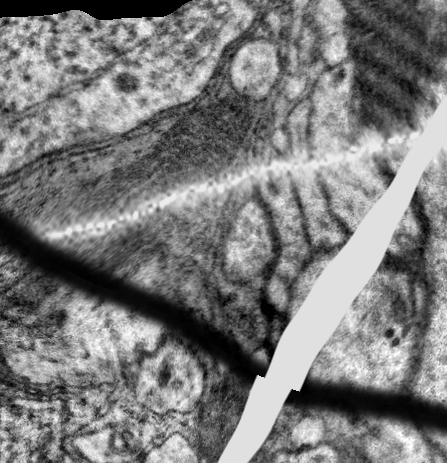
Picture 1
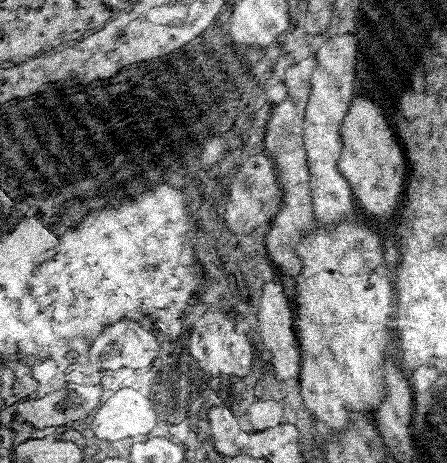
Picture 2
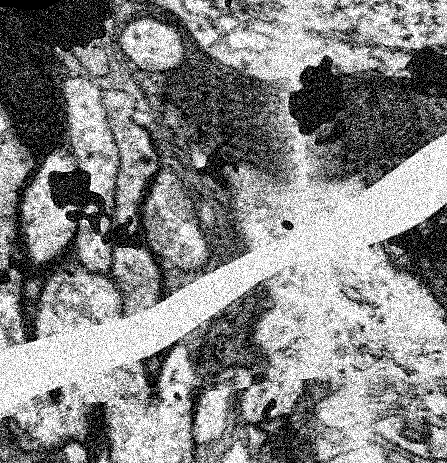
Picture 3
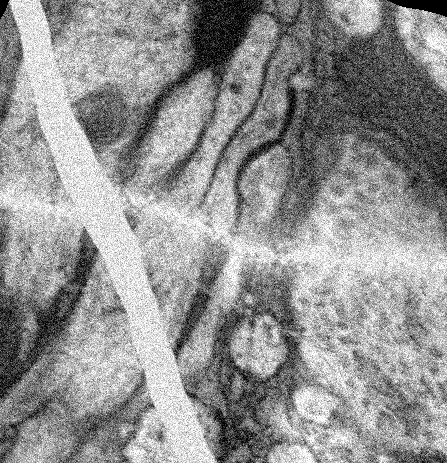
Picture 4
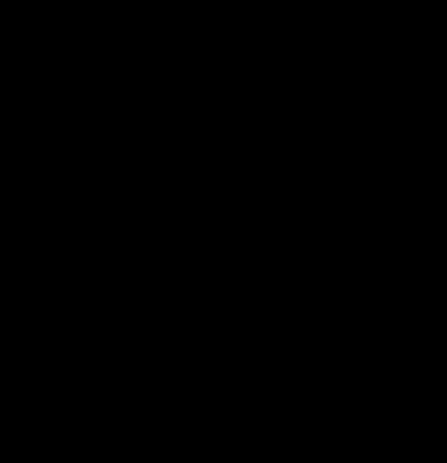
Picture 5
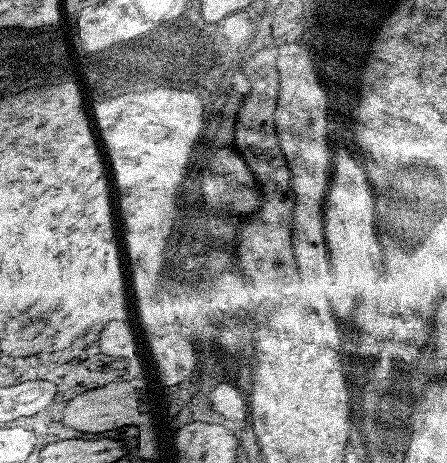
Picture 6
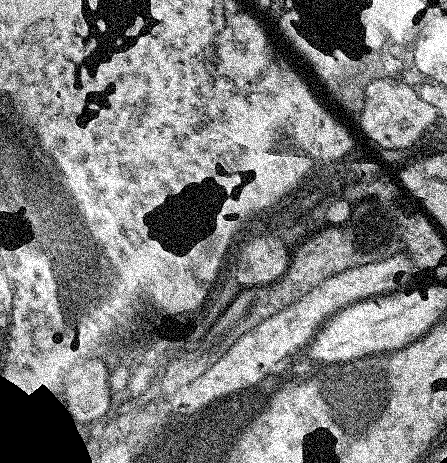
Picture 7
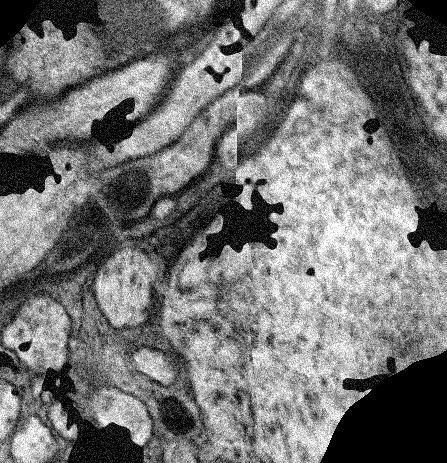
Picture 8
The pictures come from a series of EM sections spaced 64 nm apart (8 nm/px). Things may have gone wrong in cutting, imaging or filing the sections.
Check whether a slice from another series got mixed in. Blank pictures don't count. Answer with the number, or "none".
none

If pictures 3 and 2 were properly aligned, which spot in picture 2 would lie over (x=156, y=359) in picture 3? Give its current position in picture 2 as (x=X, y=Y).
(x=289, y=291)

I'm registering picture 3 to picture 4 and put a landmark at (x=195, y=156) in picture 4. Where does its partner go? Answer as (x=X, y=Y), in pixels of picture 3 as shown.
(x=83, y=239)

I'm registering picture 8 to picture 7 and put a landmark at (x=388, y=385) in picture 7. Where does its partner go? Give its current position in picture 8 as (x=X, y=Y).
(x=83, y=44)

